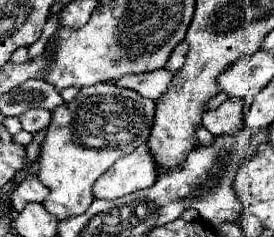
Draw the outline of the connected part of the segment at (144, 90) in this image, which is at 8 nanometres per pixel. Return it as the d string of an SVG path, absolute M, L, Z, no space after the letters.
M159 69L159 71L151 71L151 73L143 73L143 75L125 75L125 77L121 77L121 79L107 81L107 83L133 89L133 91L137 91L139 95L155 101L155 99L159 99L159 97L167 91L171 79L173 79L173 73L171 73L171 71Z

